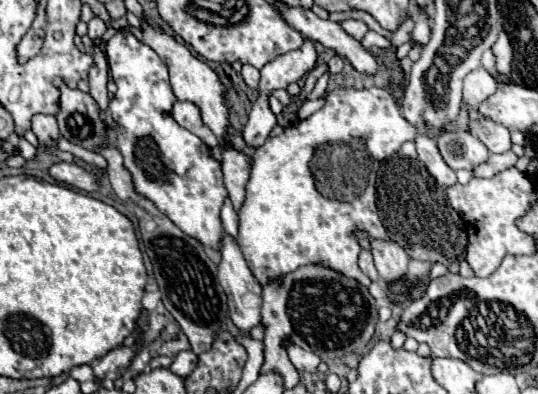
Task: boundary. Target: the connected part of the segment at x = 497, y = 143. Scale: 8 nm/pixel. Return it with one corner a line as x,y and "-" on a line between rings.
476,120
476,132
474,132
482,144
492,152
492,154
502,154
512,148
510,142
510,132
508,128
500,124
492,124
492,120

